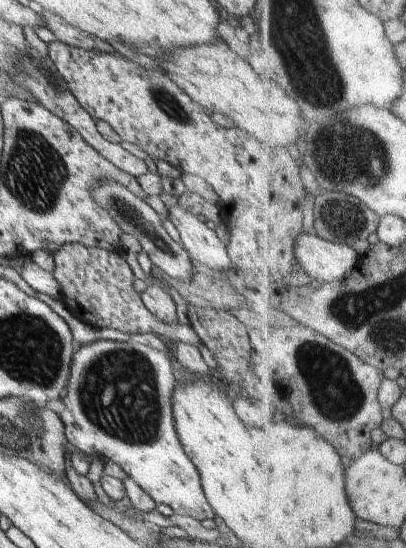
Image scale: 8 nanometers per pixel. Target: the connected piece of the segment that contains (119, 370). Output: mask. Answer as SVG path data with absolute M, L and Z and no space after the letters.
M96 340L81 345L74 352L70 366L67 394L62 399L63 410L59 418L65 426L66 439L85 454L98 455L103 460L113 460L123 468L155 502L167 504L175 514L205 520L215 518L211 505L203 492L197 468L181 448L172 415L171 395L177 375L173 374L167 352L158 351L134 340Z

